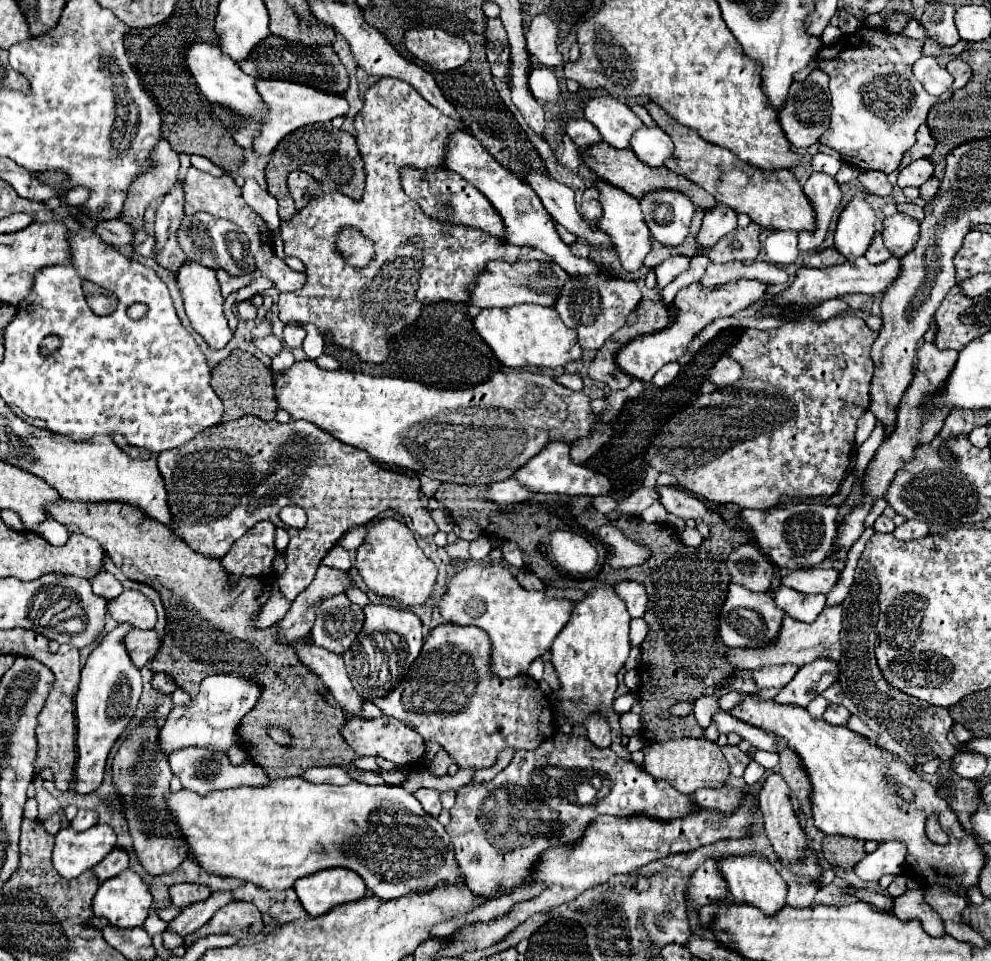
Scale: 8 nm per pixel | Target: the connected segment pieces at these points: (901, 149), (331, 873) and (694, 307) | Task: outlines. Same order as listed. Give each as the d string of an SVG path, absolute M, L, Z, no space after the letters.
M860 26L854 34L844 34L832 46L824 46L794 78L800 80L800 76L808 76L812 70L824 70L830 78L832 122L820 136L820 142L834 148L858 170L894 172L908 146L916 142L914 134L926 122L932 104L944 100L930 96L914 78L912 66L920 54L920 40L868 26Z
M328 868L320 870L320 874L300 878L294 890L304 910L314 918L330 912L340 904L356 902L368 894L364 880L346 868Z
M734 280L728 284L720 284L720 286L702 286L702 284L690 284L688 288L678 290L672 306L676 310L674 314L674 322L668 326L668 330L662 330L660 334L648 334L644 338L636 338L624 346L624 350L620 350L620 354L616 354L616 362L618 366L638 378L638 380L646 380L650 382L652 376L668 362L676 362L688 348L688 344L714 320L718 318L726 318L726 316L734 316L736 312L748 308L750 304L758 302L766 292L766 284L760 280Z

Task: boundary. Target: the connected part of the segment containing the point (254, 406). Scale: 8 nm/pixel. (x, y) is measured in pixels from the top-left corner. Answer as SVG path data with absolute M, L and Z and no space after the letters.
M232 352L230 358L226 358L220 366L212 372L212 388L224 402L224 418L222 422L238 420L244 414L258 416L260 420L272 420L276 416L276 398L274 398L274 386L272 386L272 374L270 368L266 368L258 358L254 358L248 352Z

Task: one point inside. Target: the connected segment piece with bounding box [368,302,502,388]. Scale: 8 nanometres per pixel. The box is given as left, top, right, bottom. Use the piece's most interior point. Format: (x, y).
(441, 348)

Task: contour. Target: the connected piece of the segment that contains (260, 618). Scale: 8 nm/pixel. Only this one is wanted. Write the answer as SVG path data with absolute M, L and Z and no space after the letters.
M272 592L272 596L266 600L266 604L262 604L262 608L258 610L258 614L252 618L252 626L258 628L258 630L274 626L288 612L290 604L292 602L286 600L280 592Z

